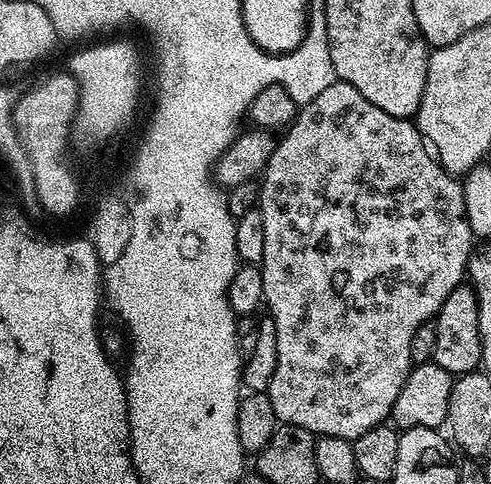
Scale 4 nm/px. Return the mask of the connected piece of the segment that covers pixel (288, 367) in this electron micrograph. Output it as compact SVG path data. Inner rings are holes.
M340 81L327 85L319 97L298 110L297 118L282 135L285 136L277 139L277 148L259 179L259 209L263 213L263 257L259 266L265 294L263 303L266 308L269 306L267 315L275 325L277 346L275 377L271 377L267 394L281 423L299 425L314 437L330 435L352 441L367 433L367 429L382 426L392 416L395 397L399 397L399 389L403 389L414 366L411 337L415 337L419 325L436 316L443 301L447 301L447 293L462 286L469 270L469 256L475 250L475 236L463 205L461 179L441 168L416 122L383 113L383 109L371 105L355 85Z

